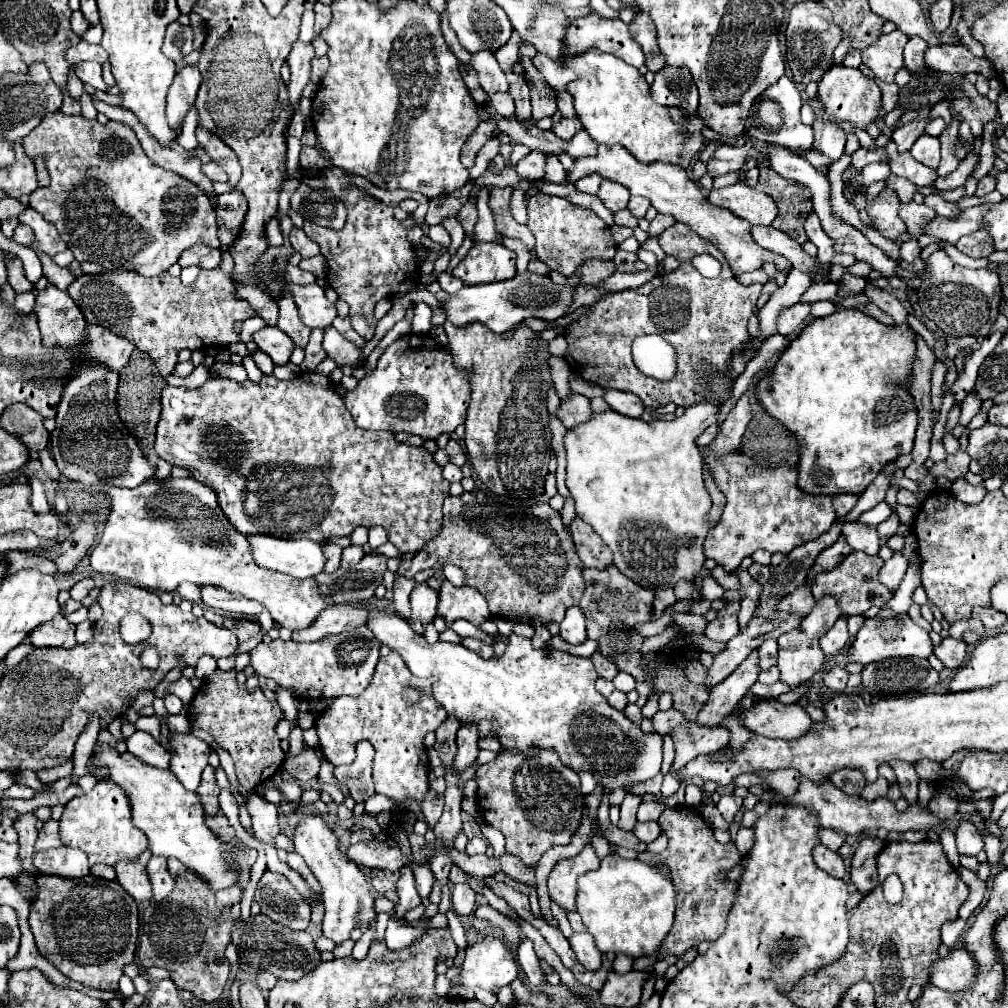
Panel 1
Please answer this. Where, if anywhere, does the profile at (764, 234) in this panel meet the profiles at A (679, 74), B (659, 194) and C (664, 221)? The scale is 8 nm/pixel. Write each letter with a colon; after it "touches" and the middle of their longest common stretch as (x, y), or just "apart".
A: apart
B: touches (768, 249)
C: apart

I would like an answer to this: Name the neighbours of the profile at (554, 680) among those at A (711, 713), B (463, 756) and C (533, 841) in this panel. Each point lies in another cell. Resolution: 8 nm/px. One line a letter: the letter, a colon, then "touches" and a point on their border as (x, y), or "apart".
A: apart
B: touches (475, 725)
C: touches (544, 747)

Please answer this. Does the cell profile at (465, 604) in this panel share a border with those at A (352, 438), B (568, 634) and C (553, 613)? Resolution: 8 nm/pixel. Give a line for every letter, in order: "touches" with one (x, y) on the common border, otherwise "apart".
A: apart
B: apart
C: touches (483, 597)

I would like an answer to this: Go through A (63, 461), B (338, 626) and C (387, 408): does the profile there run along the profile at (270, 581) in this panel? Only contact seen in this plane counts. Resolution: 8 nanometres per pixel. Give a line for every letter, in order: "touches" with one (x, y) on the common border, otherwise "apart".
A: touches (121, 487)
B: touches (313, 622)
C: apart

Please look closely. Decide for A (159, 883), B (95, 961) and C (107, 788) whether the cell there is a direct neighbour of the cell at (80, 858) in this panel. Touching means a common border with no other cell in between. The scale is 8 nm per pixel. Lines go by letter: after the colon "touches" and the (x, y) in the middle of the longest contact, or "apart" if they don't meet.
A: apart
B: touches (64, 876)
C: touches (82, 850)

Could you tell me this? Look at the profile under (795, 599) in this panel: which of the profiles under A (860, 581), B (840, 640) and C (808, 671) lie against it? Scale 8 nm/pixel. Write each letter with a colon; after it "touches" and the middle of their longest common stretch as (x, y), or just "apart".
A: touches (813, 594)
B: apart
C: touches (810, 611)

